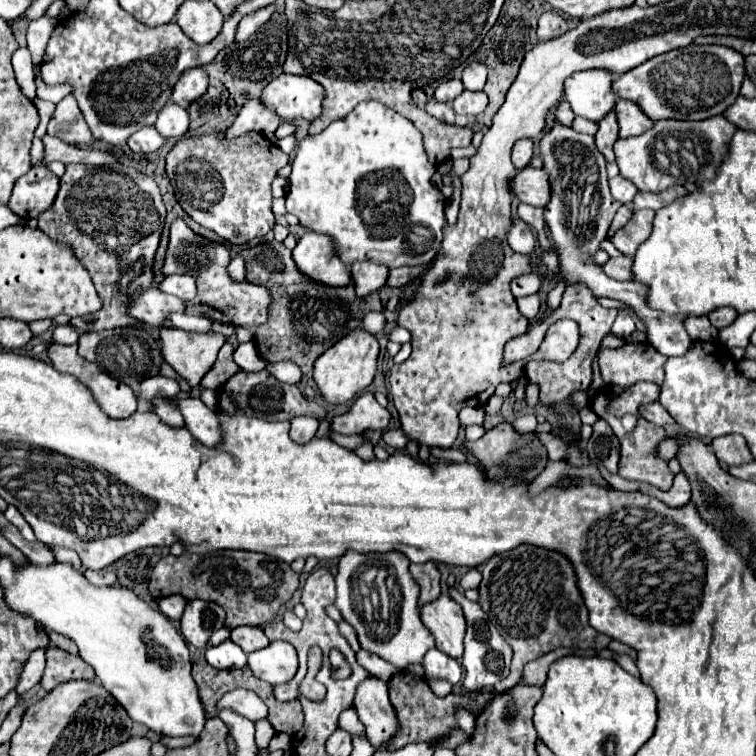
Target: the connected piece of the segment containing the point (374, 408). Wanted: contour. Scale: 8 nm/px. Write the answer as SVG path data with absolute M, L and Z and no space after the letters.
M366 392L354 401L350 412L342 414L342 426L338 426L340 418L334 420L332 430L338 434L364 434L366 430L384 430L388 422L390 412L376 402L372 392Z

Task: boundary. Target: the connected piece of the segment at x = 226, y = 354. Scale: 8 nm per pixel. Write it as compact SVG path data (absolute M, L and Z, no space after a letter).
M226 342L226 344L222 346L220 354L218 354L216 364L210 368L210 372L208 372L208 374L202 378L202 382L200 382L204 388L216 390L216 388L224 386L224 384L226 384L226 380L228 380L228 378L232 378L232 376L240 370L240 368L234 364L232 354L234 354L234 348L232 348L232 344L230 344L230 342Z

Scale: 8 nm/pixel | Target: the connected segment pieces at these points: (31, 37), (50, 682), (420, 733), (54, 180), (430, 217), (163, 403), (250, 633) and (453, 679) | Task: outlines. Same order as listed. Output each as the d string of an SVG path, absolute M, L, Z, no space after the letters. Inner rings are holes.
M42 16L38 20L32 20L30 26L28 26L28 34L26 34L28 48L32 52L34 66L38 66L38 68L42 64L42 56L44 56L44 50L46 50L46 42L48 42L48 38L50 38L50 34L52 34L52 30L54 30L56 24L58 24L56 18Z
M50 646L46 650L46 670L40 680L40 686L46 692L50 692L58 684L68 682L68 680L78 680L78 678L94 680L96 674L94 674L92 666L86 664L80 656L74 656L56 646Z
M396 672L394 676L390 676L388 680L388 690L390 690L390 704L396 710L396 718L400 724L400 730L390 738L388 744L384 744L384 750L400 750L406 744L412 742L432 742L436 744L438 740L442 740L450 730L458 728L456 722L456 710L470 710L470 706L474 706L476 716L488 706L488 702L492 700L492 692L478 692L478 694L448 694L446 698L438 698L436 694L432 694L432 690L428 690L428 684L424 680L424 676L412 674L412 672Z
M44 164L30 168L28 174L18 178L8 208L20 218L38 218L48 210L60 188L60 178L54 176Z
M360 102L346 118L332 122L316 136L306 136L296 150L290 174L290 192L286 208L298 216L308 230L328 234L336 242L336 254L342 262L376 262L390 268L422 266L434 260L442 242L442 228L446 224L444 194L430 184L436 166L428 162L420 130L396 110L382 102ZM372 230L388 230L386 238L376 238Z
M152 398L150 404L154 406L154 412L162 418L162 422L166 422L170 426L184 426L182 414L180 414L180 410L176 410L172 400L168 400L168 398Z
M254 626L236 628L236 630L232 630L230 638L232 638L232 642L236 642L244 650L244 654L250 654L254 650L266 648L270 644L270 640L262 632L262 628L254 628Z
M430 650L424 658L424 670L426 674L446 678L451 684L458 684L462 680L462 666L458 660L442 654L440 650Z

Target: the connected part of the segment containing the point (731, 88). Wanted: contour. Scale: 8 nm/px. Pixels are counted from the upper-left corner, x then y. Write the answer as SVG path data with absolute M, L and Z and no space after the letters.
M690 44L618 74L614 92L624 100L636 102L652 120L706 120L722 114L738 98L742 80L744 56L740 52L728 46Z

